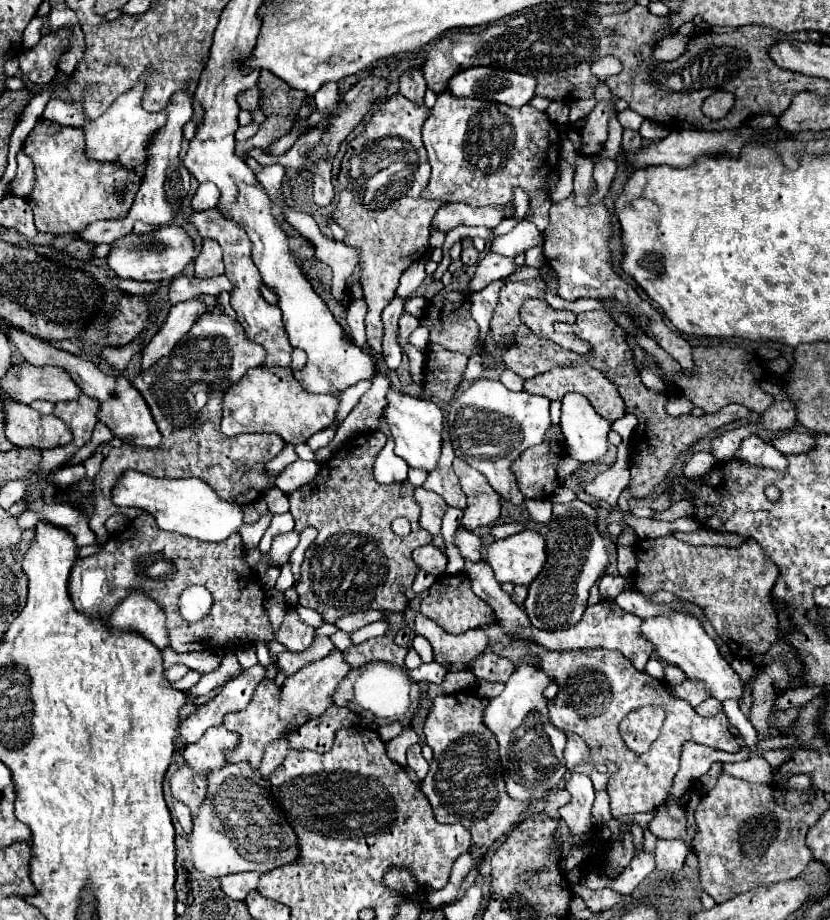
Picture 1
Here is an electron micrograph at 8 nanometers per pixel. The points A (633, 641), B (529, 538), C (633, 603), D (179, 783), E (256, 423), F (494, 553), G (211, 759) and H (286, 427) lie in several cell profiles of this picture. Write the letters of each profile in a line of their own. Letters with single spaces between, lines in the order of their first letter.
A
B F
C
D
E H
G

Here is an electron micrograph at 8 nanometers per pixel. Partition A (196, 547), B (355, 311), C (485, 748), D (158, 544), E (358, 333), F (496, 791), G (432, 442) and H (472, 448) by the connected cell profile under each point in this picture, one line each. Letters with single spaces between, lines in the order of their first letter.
A D
B E
C F
G
H

